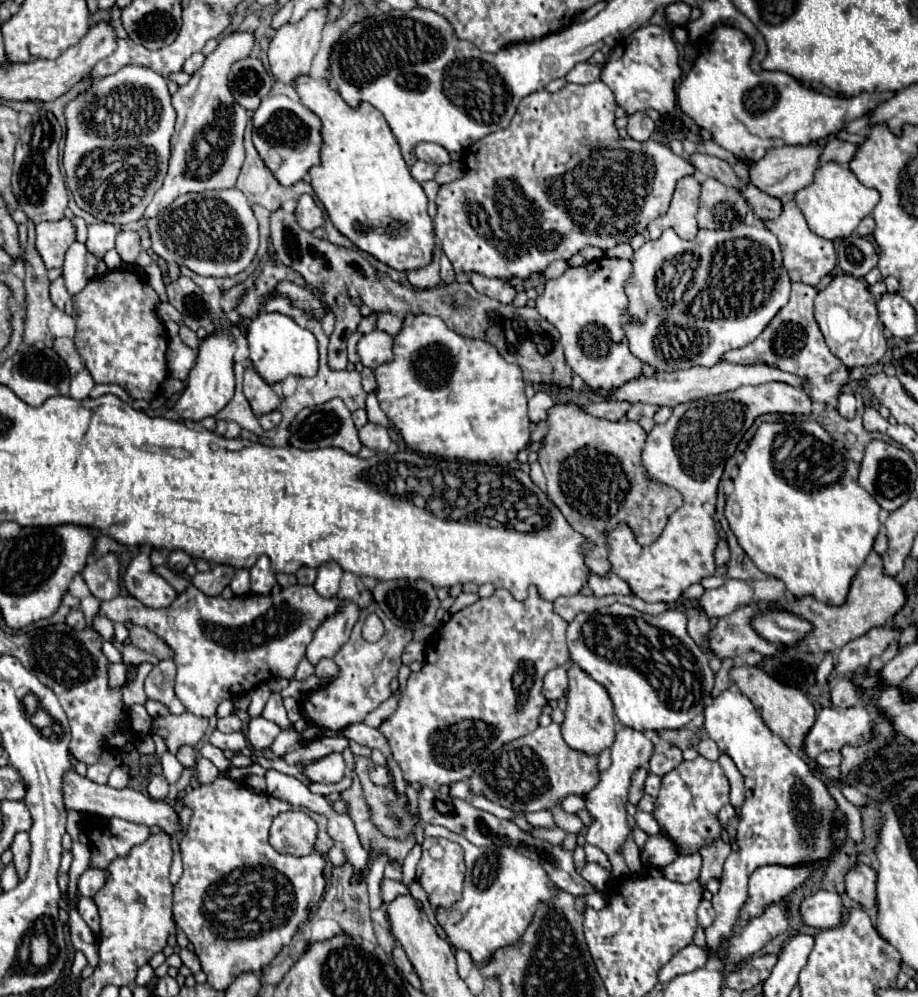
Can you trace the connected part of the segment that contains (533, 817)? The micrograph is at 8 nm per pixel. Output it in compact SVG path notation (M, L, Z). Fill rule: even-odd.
M541 810L535 813L526 813L525 818L533 827L556 827L553 821L552 813L549 810Z

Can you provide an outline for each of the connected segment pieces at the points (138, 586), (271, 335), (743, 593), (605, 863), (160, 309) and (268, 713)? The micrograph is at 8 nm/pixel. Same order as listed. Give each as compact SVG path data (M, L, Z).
M140 551L126 567L122 575L122 583L126 591L140 599L146 607L162 609L168 607L176 599L176 591L166 579L162 579L158 573L154 573L150 565L150 557L146 551Z
M260 313L248 325L248 347L250 347L250 361L258 375L268 383L280 383L286 377L314 377L318 373L318 347L316 337L308 331L298 327L290 317L280 313Z
M728 579L722 587L704 591L704 595L700 597L700 607L704 609L704 613L708 613L708 617L718 619L732 613L740 605L750 603L752 595L754 595L754 587L750 581Z
M584 843L584 851L586 851L586 861L594 861L594 863L602 865L606 871L612 871L610 859L608 859L608 855L600 847L590 845L590 843Z
M158 301L156 315L160 321L176 321L176 323L180 321L180 313L168 301Z
M272 693L270 695L270 699L268 699L268 703L266 703L264 711L262 711L262 717L268 719L268 721L272 721L272 723L276 723L284 731L294 731L294 725L290 723L290 719L286 715L286 709L282 705L280 693Z

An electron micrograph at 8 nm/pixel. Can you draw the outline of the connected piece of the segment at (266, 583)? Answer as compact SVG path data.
M262 555L256 565L250 569L250 589L254 593L270 593L270 589L274 587L276 579L274 579L274 571L270 569L270 561L266 555Z

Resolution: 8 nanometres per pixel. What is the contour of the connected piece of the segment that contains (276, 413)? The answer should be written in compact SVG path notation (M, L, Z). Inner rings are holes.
M274 409L274 411L270 411L270 413L266 413L266 415L260 417L260 425L262 425L264 429L272 429L272 427L276 427L276 425L280 423L280 419L282 419L280 409Z

